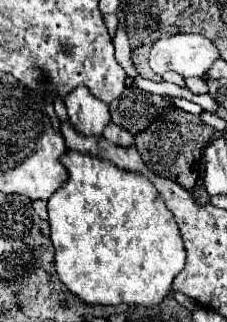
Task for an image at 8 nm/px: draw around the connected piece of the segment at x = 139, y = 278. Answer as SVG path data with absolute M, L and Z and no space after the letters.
M68 150L60 156L68 170L68 180L48 200L48 222L56 248L56 270L70 292L88 304L128 304L154 306L170 292L170 284L186 262L186 250L174 216L150 180L138 172L122 170L110 160Z

